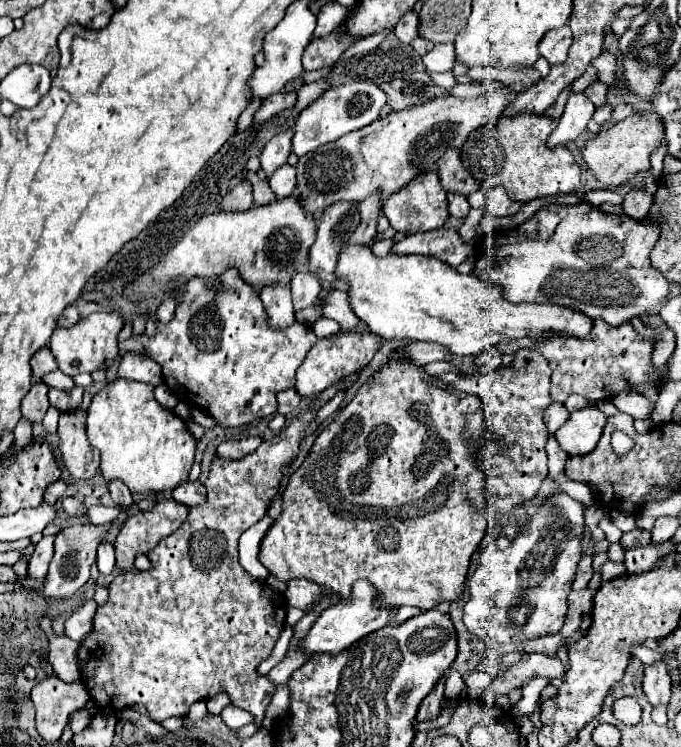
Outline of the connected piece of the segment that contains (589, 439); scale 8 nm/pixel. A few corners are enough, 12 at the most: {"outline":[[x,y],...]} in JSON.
{"outline":[[577,410],[555,432],[567,456],[589,454],[607,418]]}

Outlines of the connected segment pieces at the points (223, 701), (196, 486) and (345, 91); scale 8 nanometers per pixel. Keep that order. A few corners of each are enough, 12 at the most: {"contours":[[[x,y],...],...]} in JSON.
{"contours":[[[217,694],[207,700],[207,712],[219,716],[227,704],[227,694]],[[183,482],[171,492],[177,504],[187,508],[203,506],[205,486]],[[371,82],[329,88],[299,114],[303,156],[379,118],[387,94]]]}

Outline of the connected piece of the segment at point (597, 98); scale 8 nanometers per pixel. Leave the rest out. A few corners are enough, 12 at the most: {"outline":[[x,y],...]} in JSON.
{"outline":[[595,80],[587,90],[587,98],[601,106],[605,104],[607,86]]}

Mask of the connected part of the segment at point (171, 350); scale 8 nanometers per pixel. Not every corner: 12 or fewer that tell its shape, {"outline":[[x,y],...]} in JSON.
{"outline":[[237,270],[121,342],[221,426],[277,412],[317,336]]}

